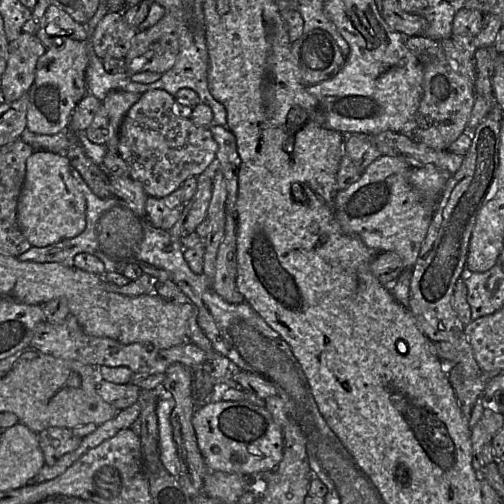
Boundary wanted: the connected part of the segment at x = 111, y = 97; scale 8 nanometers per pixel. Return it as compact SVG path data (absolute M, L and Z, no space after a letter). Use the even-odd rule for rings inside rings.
M110 91L102 105L108 112L109 139L105 144L107 150L118 152L119 130L128 110L139 100L140 94L125 91Z

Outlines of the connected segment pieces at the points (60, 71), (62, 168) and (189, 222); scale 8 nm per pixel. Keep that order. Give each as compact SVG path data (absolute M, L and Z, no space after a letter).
M64 41L57 47L47 49L39 58L35 79L28 95L27 128L41 135L55 135L69 130L70 118L77 104L87 94L85 80L88 64L88 47L86 42Z
M35 151L26 161L25 180L18 198L17 224L31 246L44 248L80 235L86 228L86 199L71 175L66 156Z
M206 170L197 177L197 191L193 198L184 205L180 219L169 231L175 241L179 241L195 232L206 218L212 198L213 178Z

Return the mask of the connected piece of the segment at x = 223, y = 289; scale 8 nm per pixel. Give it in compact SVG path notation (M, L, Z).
M226 213L225 233L216 258L213 289L230 304L245 302L236 286L236 243L237 220L234 214Z

